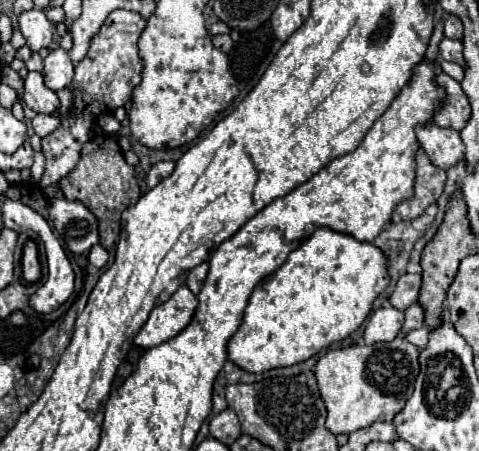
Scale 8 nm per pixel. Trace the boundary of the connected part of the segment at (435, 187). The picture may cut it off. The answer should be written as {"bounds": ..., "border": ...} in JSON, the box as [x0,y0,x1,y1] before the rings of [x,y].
{"bounds":[398,148,446,220],"border":[[[422,148],[416,152],[416,182],[414,182],[414,196],[408,200],[402,200],[398,204],[398,212],[404,220],[418,218],[430,204],[434,204],[440,194],[444,192],[446,182],[446,170],[430,164],[430,158]]]}

